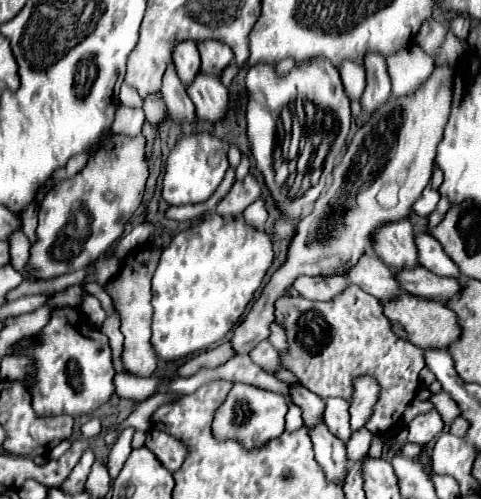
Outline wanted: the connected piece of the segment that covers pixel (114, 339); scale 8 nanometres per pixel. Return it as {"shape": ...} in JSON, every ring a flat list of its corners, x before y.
{"shape":[[118,314,112,318,106,318,102,332,110,338,110,348,112,348,112,364,116,372,126,372,124,362,122,362,122,332,120,332,120,318]]}

